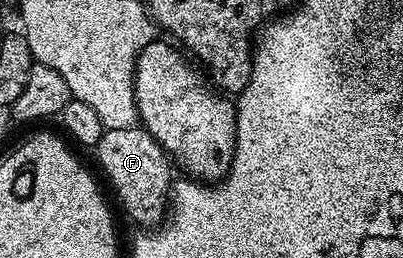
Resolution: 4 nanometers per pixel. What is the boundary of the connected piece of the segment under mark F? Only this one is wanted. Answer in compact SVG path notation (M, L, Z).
M142 125L110 127L104 130L94 148L96 159L112 186L118 202L136 223L156 225L165 218L170 203L169 156L160 143Z

